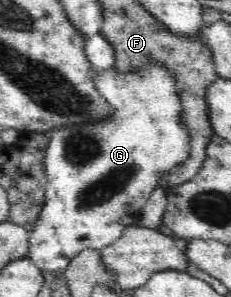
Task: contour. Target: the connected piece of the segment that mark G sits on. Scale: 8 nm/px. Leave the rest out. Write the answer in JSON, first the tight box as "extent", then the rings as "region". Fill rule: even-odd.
{"extent":[28,67,188,273],"region":[[[152,67],[143,74],[112,75],[110,71],[95,76],[100,95],[116,110],[116,116],[104,124],[59,128],[48,132],[49,143],[45,154],[47,186],[44,204],[36,224],[29,232],[28,257],[43,271],[60,273],[70,260],[84,248],[100,250],[120,238],[123,230],[132,225],[137,212],[158,187],[157,176],[180,164],[188,152],[188,135],[180,123],[180,100],[174,92],[174,77],[164,67]]]}

